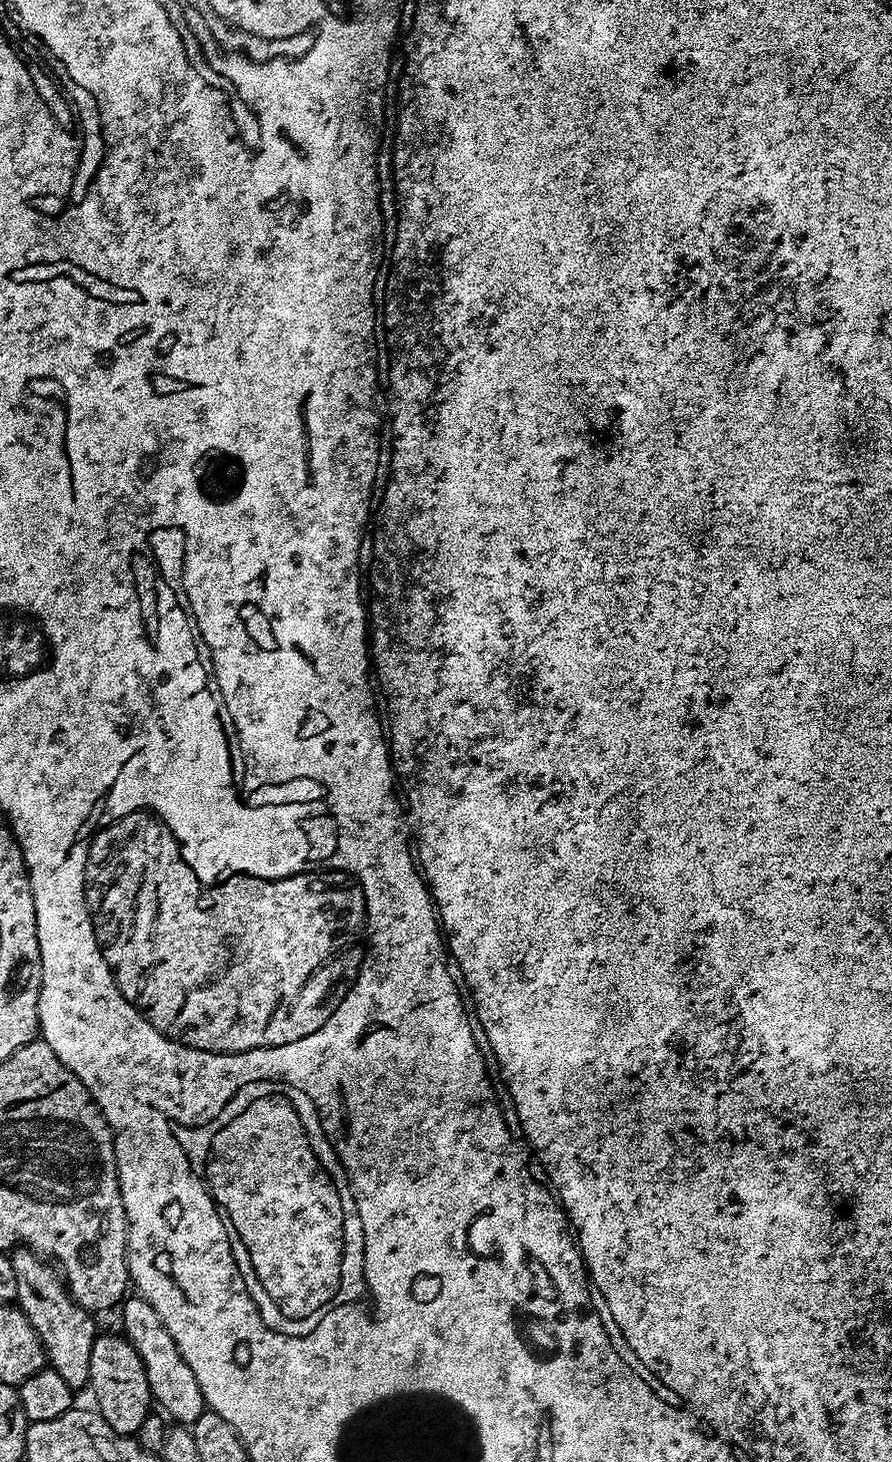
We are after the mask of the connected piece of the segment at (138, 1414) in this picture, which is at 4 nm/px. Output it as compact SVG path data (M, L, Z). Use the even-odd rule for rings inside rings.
M97 1335L90 1354L90 1392L96 1395L95 1407L100 1417L108 1423L110 1430L119 1436L135 1437L138 1426L146 1422L153 1403L150 1382L146 1382L146 1370L142 1366L142 1358L134 1350L134 1346L123 1335Z

